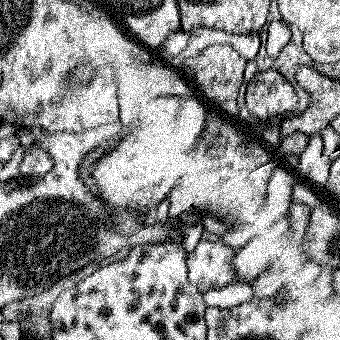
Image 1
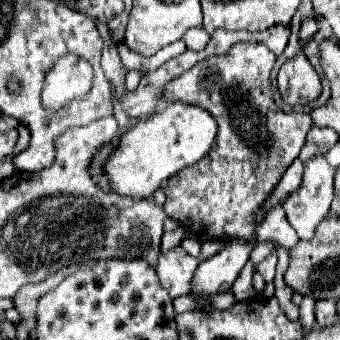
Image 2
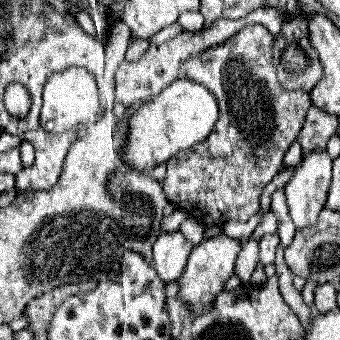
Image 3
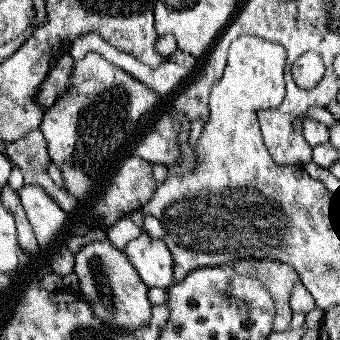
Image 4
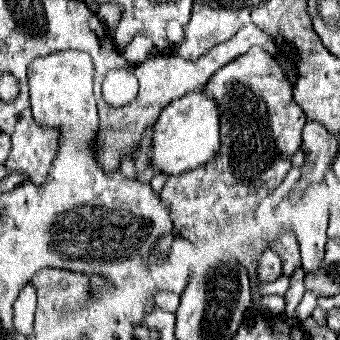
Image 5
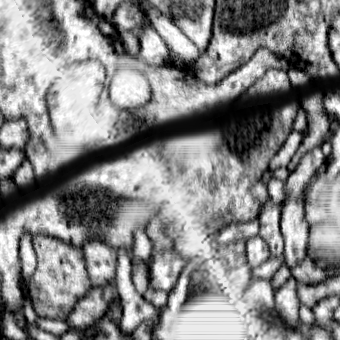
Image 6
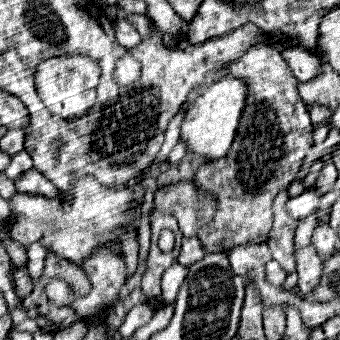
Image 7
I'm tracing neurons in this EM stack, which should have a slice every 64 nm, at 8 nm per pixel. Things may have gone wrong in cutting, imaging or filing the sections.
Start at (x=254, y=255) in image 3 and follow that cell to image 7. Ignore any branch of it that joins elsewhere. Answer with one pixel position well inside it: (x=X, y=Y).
(x=275, y=275)

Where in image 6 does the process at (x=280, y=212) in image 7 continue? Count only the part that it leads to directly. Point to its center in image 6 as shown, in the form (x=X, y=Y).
(x=270, y=219)

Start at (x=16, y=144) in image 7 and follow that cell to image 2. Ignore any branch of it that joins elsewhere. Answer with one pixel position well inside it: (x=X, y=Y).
(x=5, y=145)

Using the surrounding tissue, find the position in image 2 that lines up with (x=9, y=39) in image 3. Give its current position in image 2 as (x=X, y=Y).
(x=7, y=22)

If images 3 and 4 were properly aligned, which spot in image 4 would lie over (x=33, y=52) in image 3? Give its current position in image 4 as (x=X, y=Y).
(x=292, y=24)

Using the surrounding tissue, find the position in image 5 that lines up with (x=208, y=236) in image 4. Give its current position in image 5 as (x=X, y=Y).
(x=114, y=246)

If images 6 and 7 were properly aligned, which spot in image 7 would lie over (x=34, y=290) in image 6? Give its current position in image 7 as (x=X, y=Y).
(x=42, y=310)

